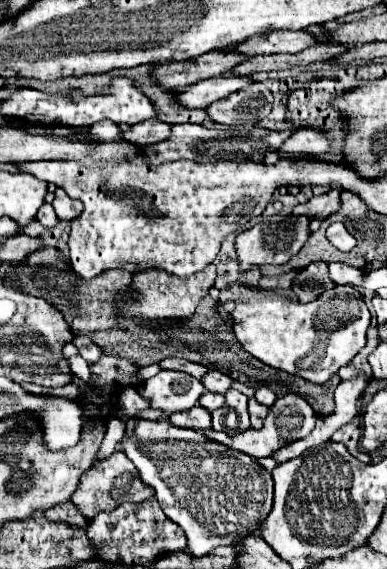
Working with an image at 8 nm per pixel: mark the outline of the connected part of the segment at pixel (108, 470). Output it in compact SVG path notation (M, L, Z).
M116 450L112 456L104 458L82 476L80 486L72 496L72 502L74 506L78 506L82 514L86 514L88 520L92 520L102 510L114 510L122 502L144 502L146 498L152 498L152 496L154 496L154 490L150 490L150 486L146 486L142 478L138 478L138 470L134 470L134 464L130 462L130 458L126 458L124 452Z

